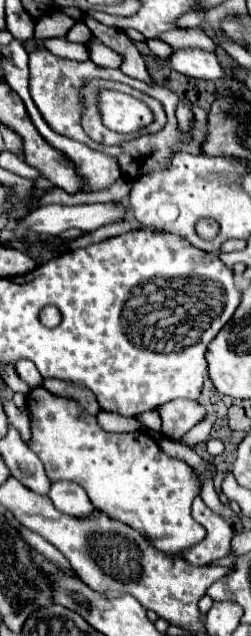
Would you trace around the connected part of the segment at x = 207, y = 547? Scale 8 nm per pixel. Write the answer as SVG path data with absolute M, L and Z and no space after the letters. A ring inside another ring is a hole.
M197 496L193 500L193 518L205 526L207 536L203 538L203 542L199 542L197 546L189 548L187 554L183 554L185 560L199 560L197 554L201 550L201 558L205 556L205 560L215 560L215 558L223 558L225 554L229 554L231 550L231 538L233 538L233 528L215 512L211 512L203 500Z

